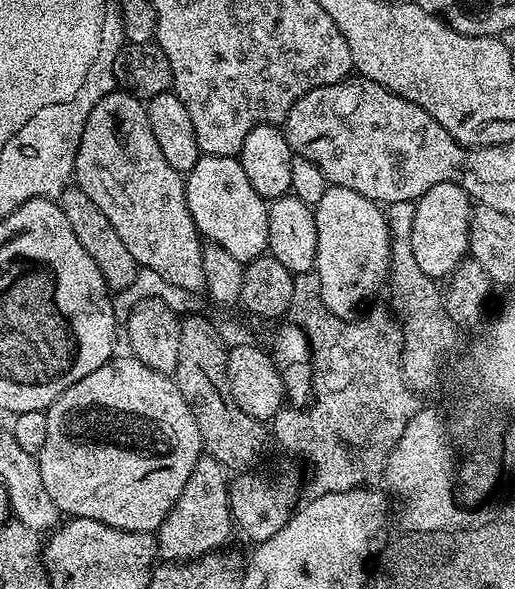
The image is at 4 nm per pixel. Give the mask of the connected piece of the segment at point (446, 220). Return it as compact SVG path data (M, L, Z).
M437 182L437 186L429 186L419 200L414 201L413 234L411 249L413 258L417 258L417 266L426 276L439 282L450 277L462 260L469 256L469 238L471 237L471 196L461 186L453 182Z

